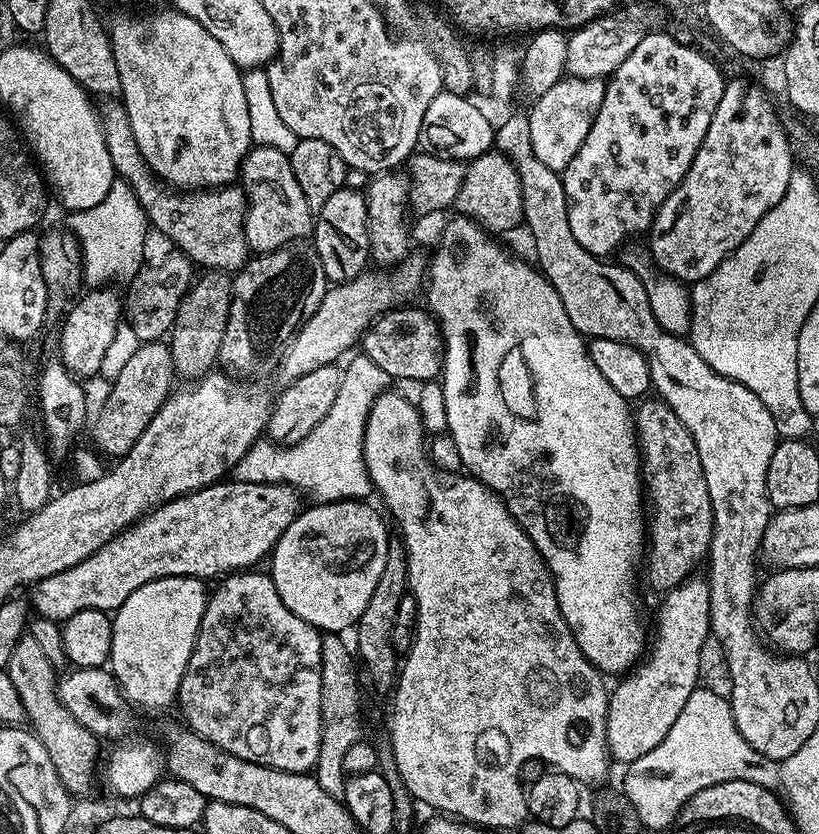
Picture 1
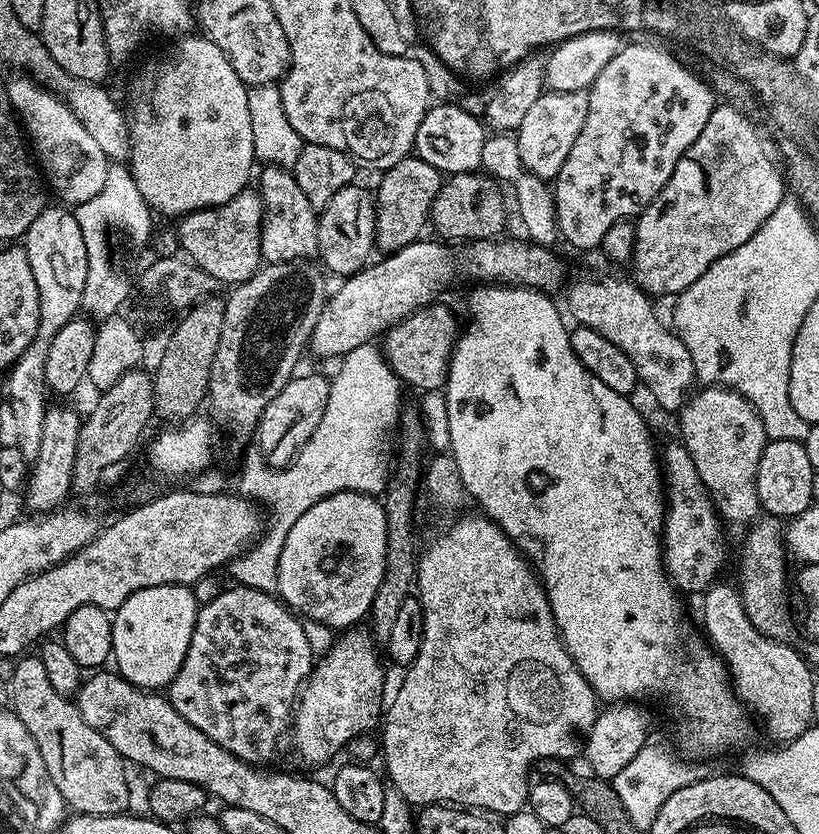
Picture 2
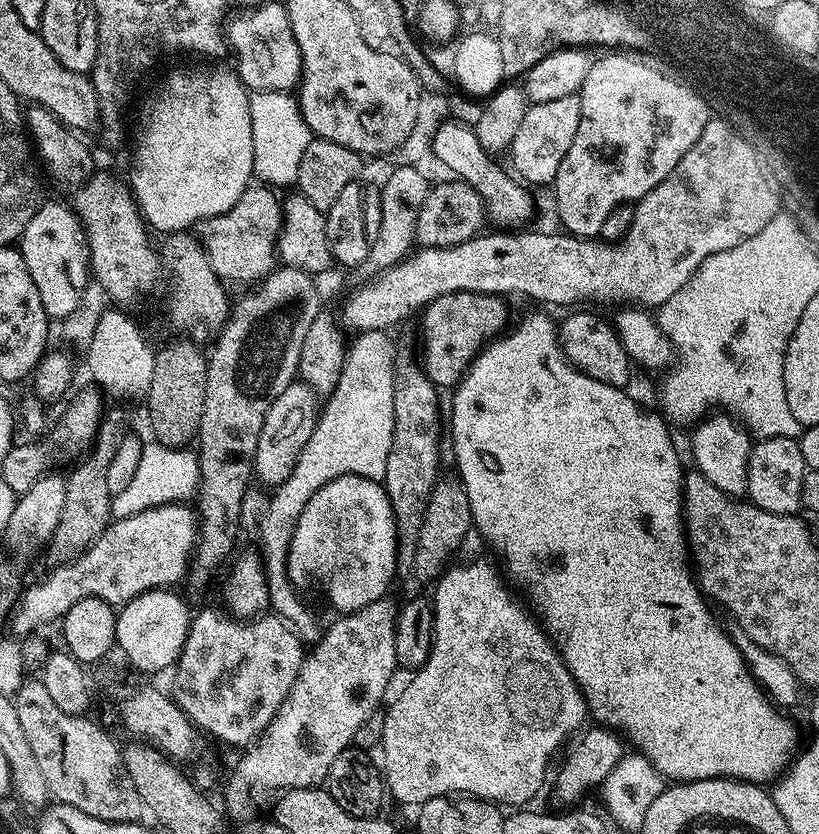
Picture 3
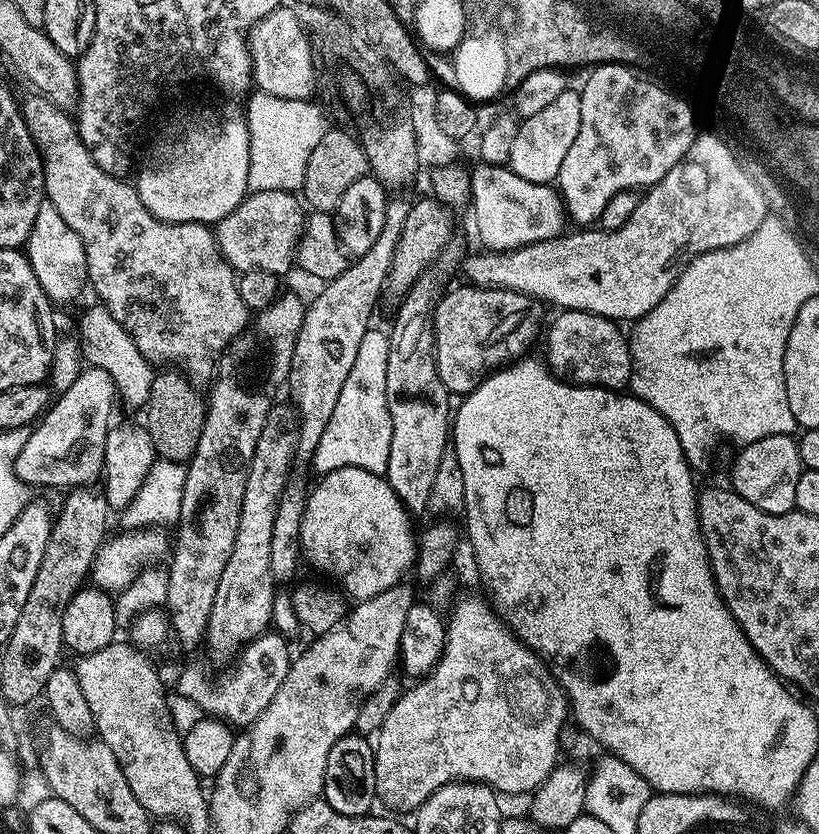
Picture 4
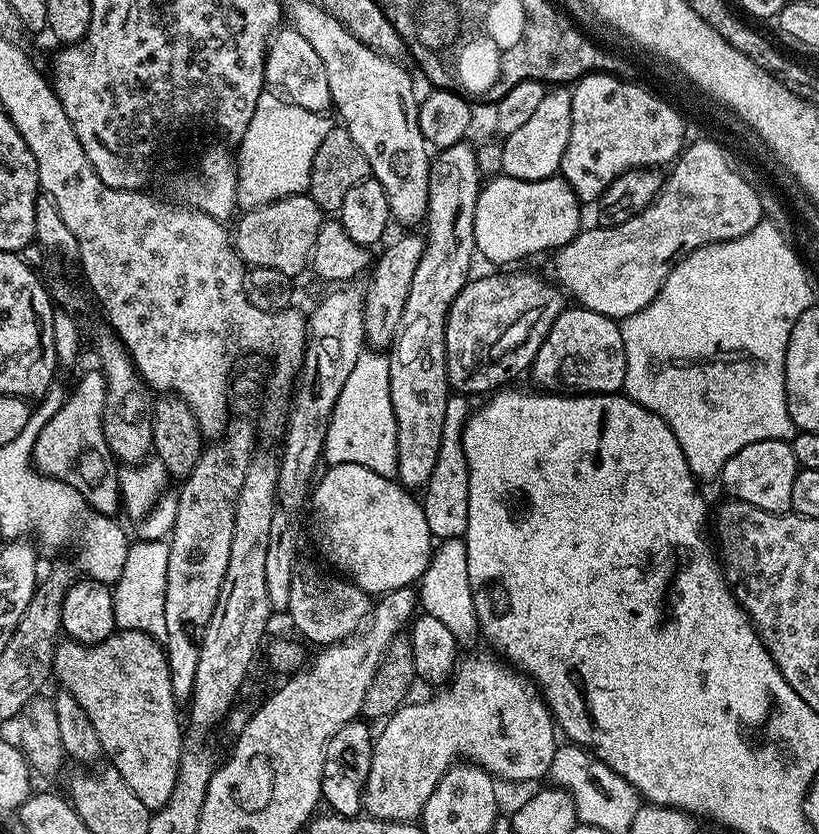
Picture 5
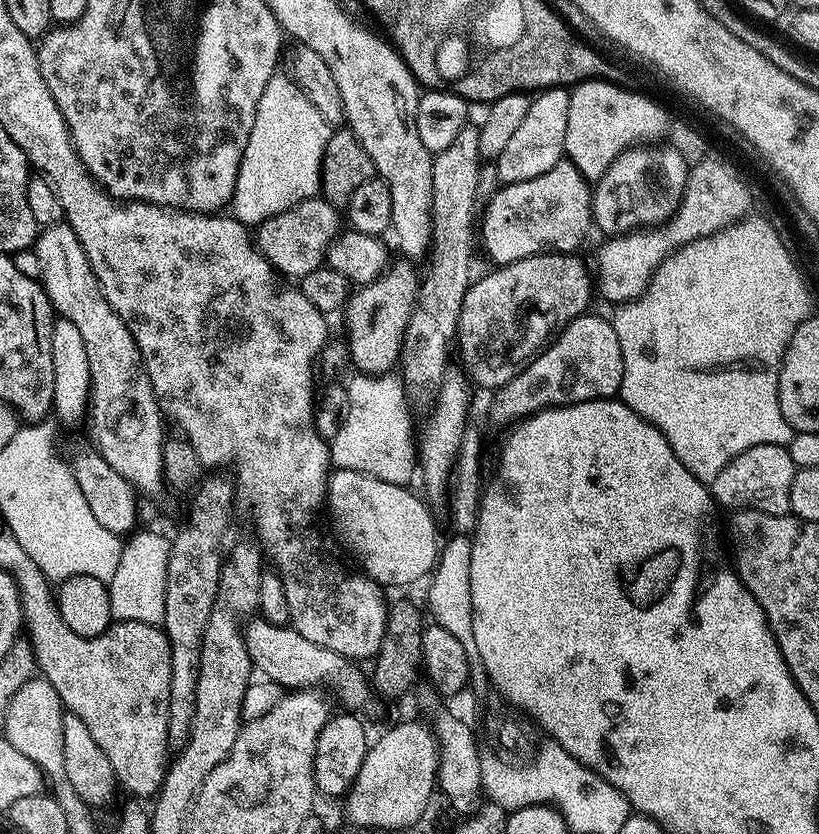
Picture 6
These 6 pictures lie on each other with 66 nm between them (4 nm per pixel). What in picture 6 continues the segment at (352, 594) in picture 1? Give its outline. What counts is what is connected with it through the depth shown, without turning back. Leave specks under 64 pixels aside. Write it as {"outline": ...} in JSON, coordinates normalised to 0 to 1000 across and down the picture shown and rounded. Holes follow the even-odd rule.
{"outline":[[[410,561],[400,572],[398,610],[410,622],[410,633],[415,637],[415,647],[420,657],[436,671],[446,691],[465,703],[474,700],[503,700],[524,689],[532,680],[535,649],[532,650],[532,626],[527,614],[503,591],[502,584],[492,580],[466,578],[442,568],[437,564]]]}

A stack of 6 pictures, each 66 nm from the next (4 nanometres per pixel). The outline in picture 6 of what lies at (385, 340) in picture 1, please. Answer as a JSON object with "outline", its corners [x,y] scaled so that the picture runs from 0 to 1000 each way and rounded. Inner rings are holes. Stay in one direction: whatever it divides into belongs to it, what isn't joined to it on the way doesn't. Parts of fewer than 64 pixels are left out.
{"outline":[[[678,301],[640,308],[635,313],[602,320],[602,326],[593,327],[587,336],[586,332],[578,335],[573,341],[569,357],[564,357],[554,412],[562,416],[560,440],[580,464],[582,460],[586,465],[604,468],[618,463],[618,458],[632,450],[690,388],[719,373],[718,363],[723,360],[723,350],[725,355],[725,341],[719,327],[718,331],[713,327],[713,317],[706,308]]]}

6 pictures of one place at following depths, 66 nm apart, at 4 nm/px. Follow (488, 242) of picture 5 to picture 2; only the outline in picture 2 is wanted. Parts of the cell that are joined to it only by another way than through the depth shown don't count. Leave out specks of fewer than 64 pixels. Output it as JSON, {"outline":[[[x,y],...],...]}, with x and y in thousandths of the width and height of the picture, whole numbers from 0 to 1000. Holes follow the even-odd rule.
{"outline":[[[537,122],[524,128],[512,149],[504,173],[507,186],[524,194],[537,207],[557,210],[582,205],[589,189],[589,175],[593,167],[590,145],[554,122]]]}

